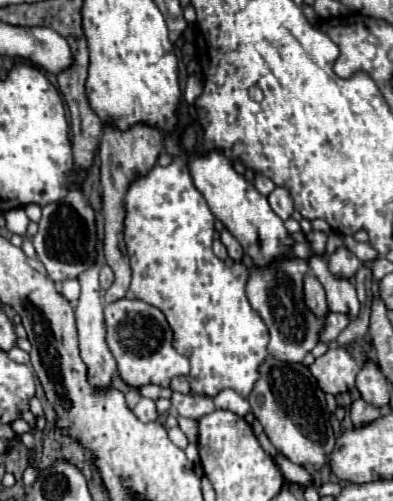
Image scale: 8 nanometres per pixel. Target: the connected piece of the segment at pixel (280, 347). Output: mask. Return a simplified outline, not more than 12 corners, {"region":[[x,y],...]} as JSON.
{"region":[[284,254],[252,266],[250,306],[270,356],[290,364],[320,342],[324,318],[304,302],[308,262]]}

